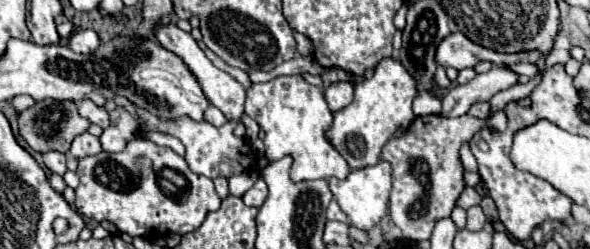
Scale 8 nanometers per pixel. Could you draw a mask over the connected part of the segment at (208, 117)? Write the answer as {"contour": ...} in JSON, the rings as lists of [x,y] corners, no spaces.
{"contour":[[[208,106],[206,108],[206,112],[204,112],[204,120],[206,122],[210,122],[210,124],[214,124],[214,126],[222,126],[224,122],[226,122],[226,116],[216,108],[216,106]]]}

